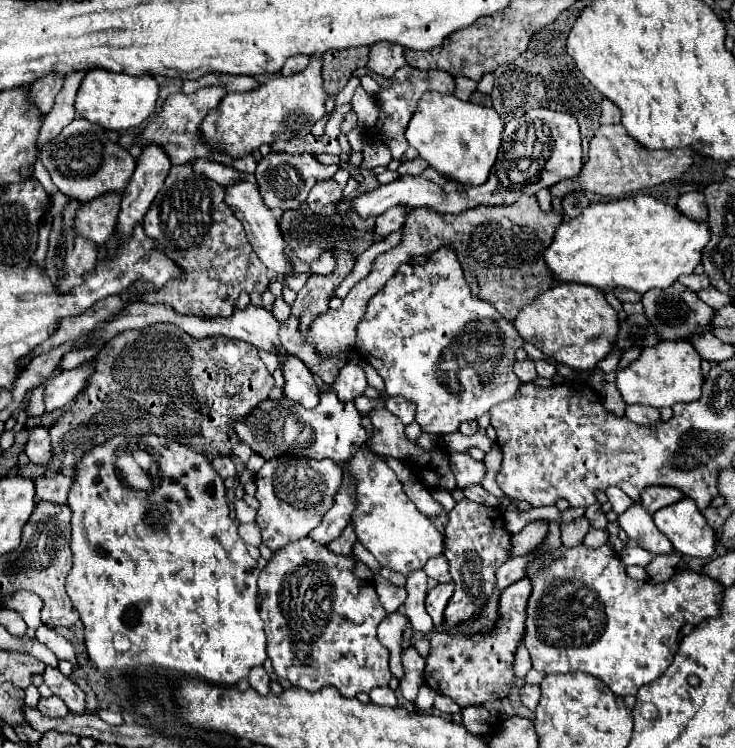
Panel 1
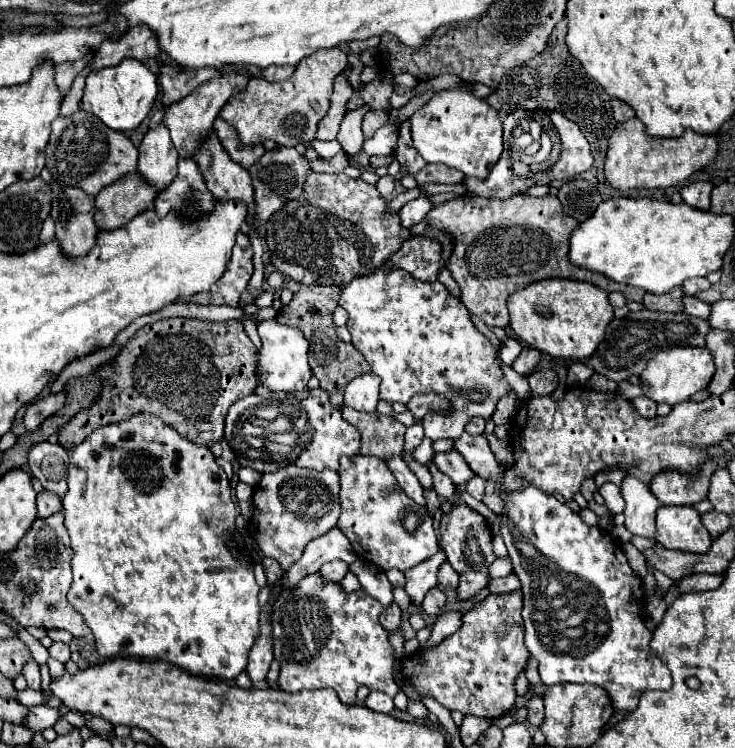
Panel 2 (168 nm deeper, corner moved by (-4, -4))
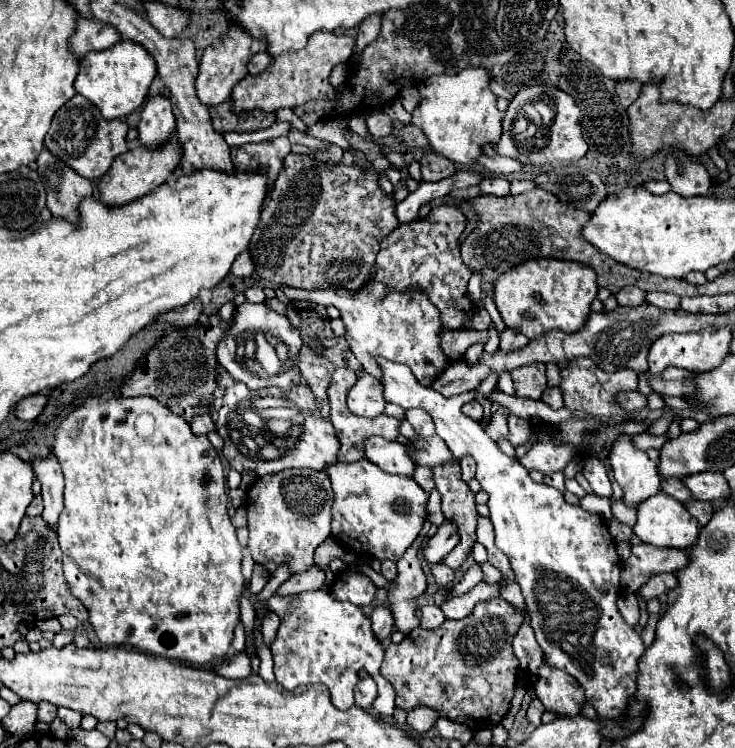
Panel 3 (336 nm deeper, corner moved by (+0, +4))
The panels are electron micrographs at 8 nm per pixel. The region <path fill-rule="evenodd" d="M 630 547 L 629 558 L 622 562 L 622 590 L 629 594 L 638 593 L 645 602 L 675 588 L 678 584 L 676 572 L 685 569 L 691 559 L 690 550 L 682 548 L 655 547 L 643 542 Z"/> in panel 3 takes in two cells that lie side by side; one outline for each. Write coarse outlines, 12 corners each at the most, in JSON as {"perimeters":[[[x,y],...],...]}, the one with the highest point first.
{"perimeters":[[[630,545],[622,590],[689,565],[690,550]],[[676,573],[651,577],[639,588],[643,601],[667,594],[677,586]]]}

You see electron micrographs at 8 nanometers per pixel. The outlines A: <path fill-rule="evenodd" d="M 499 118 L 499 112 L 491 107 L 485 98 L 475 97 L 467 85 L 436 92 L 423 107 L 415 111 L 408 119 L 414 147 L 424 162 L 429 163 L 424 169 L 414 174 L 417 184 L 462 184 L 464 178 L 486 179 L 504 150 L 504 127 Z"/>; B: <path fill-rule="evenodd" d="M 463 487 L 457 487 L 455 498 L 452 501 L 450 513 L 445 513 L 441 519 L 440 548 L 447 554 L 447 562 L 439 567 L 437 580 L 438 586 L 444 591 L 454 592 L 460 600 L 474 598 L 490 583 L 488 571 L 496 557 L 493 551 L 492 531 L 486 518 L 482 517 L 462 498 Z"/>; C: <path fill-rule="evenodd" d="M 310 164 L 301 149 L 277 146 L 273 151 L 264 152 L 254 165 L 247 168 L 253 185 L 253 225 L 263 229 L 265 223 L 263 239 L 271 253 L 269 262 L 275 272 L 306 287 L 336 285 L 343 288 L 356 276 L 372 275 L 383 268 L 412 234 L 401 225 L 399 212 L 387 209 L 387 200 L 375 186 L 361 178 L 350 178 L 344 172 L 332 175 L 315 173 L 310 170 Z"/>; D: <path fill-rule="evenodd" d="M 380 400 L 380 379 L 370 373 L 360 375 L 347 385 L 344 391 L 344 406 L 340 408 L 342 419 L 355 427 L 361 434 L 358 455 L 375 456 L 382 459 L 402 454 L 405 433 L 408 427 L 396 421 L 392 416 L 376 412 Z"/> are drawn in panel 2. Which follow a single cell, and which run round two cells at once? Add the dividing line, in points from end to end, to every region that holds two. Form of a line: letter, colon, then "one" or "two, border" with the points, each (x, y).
A: two, border (429, 163), (448, 165), (457, 169), (464, 177)
B: two, border (447, 562), (458, 574), (459, 578), (456, 589), (453, 591)
C: two, border (310, 170), (306, 174), (301, 194), (297, 198), (287, 200), (264, 222)
D: two, border (344, 406), (346, 405), (362, 412), (375, 412)

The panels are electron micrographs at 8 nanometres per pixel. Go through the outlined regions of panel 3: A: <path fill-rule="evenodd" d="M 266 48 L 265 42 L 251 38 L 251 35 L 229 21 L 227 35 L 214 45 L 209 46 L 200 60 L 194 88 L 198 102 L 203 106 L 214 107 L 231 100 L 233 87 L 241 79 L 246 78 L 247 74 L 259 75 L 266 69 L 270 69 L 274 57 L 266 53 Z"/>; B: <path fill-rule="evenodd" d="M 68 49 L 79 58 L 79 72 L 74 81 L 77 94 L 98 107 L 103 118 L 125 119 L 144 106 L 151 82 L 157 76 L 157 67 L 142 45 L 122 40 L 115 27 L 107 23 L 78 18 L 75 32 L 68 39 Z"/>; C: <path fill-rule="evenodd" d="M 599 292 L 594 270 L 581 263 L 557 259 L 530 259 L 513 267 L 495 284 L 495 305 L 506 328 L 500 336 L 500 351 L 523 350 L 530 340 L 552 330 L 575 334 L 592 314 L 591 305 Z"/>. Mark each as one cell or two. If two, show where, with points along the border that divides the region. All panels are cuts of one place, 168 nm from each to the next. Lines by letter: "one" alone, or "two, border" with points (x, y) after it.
A: two, border (265, 52), (257, 52), (248, 61), (248, 73)
B: two, border (121, 40), (106, 48), (93, 49), (79, 59)
C: two, border (506, 327), (516, 330), (530, 339)

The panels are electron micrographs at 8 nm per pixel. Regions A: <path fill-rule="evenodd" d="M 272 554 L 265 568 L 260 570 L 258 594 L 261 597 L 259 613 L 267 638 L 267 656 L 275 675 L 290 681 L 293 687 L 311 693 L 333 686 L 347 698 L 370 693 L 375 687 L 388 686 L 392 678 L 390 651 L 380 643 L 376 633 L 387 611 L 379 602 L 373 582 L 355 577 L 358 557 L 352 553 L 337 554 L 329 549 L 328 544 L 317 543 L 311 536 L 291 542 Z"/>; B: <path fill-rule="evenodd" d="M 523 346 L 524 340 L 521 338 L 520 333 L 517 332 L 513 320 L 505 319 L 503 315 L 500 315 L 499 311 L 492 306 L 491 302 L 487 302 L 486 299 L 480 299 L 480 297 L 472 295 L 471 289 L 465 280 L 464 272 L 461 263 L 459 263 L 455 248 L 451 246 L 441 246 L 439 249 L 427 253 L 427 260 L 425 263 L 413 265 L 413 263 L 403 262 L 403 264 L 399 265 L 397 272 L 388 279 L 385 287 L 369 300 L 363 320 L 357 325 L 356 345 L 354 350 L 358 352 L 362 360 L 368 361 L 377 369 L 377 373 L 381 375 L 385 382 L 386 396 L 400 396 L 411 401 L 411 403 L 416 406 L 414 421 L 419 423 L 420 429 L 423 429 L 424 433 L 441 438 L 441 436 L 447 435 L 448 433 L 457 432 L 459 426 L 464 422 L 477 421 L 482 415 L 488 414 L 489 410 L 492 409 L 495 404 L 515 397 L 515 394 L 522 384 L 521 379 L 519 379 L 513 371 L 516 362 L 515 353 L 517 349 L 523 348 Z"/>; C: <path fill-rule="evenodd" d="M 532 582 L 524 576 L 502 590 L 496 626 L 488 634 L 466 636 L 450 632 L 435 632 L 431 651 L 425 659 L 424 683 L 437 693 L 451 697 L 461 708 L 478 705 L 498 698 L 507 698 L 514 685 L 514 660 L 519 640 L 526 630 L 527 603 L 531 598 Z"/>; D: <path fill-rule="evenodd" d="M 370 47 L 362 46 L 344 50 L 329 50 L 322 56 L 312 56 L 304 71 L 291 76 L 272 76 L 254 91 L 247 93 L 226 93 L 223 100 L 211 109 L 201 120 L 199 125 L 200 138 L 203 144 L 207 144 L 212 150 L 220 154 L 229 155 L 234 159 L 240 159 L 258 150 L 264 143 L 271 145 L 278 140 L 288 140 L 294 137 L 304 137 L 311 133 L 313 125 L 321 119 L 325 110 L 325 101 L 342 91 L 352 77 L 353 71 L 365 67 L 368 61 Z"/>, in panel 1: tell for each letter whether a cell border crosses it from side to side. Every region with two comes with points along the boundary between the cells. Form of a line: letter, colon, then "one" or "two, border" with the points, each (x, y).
A: one
B: one
C: one
D: two, border (322, 56), (321, 86), (328, 96)

